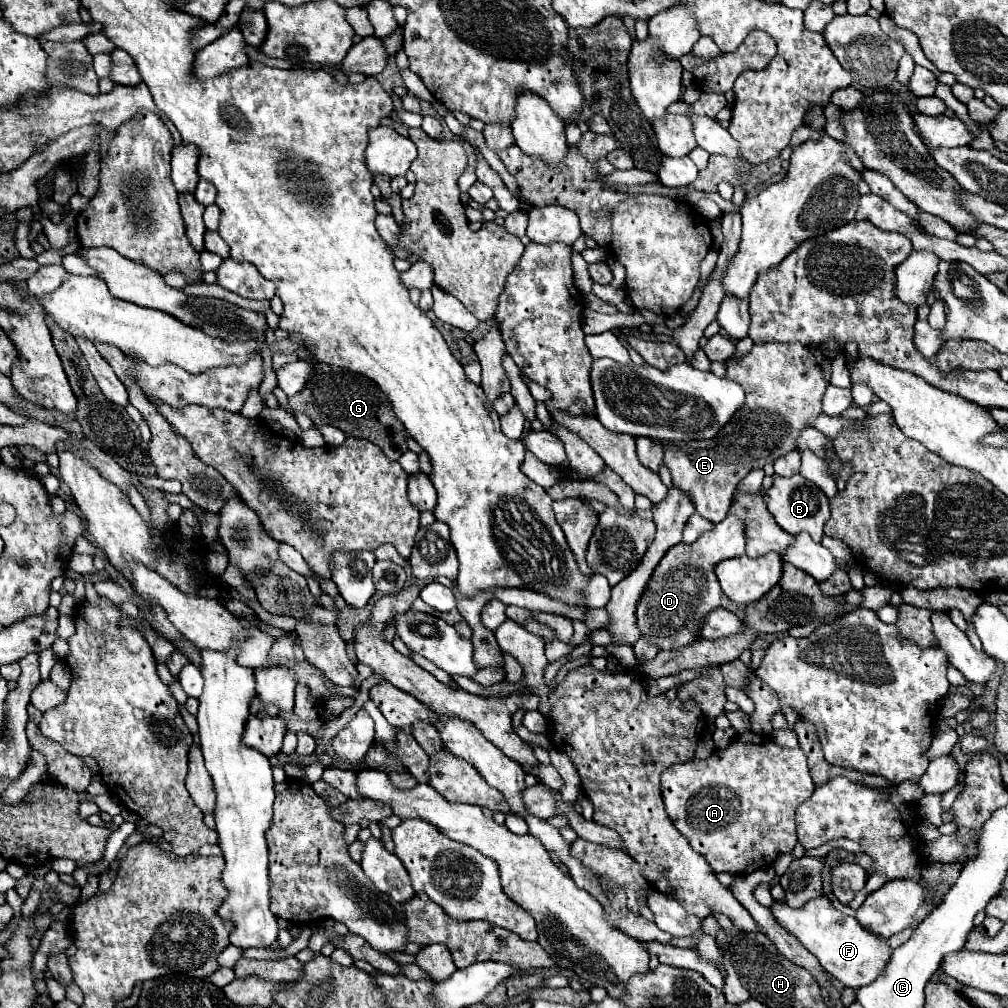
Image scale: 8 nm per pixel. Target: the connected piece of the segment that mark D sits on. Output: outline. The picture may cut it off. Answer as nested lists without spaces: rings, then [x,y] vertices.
[[[728,514],[710,532],[704,532],[694,544],[676,544],[666,552],[654,570],[636,608],[642,636],[660,650],[674,650],[698,638],[702,616],[720,606],[722,588],[714,576],[714,566],[726,558],[742,556],[746,546],[746,524],[742,518]]]

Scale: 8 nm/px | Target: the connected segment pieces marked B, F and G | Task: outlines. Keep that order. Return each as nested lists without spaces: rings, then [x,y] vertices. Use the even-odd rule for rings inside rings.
[[[800,474],[790,478],[774,476],[774,486],[766,494],[766,506],[774,516],[774,520],[778,522],[778,526],[788,534],[796,536],[798,532],[808,532],[816,542],[822,540],[824,524],[830,518],[830,506],[828,506],[826,494],[814,482],[804,480]]]
[[[824,894],[810,900],[800,910],[790,912],[788,906],[782,902],[774,902],[770,910],[774,918],[782,924],[782,928],[786,928],[792,936],[796,936],[804,944],[804,948],[818,958],[818,962],[826,972],[830,972],[834,978],[838,978],[842,984],[850,988],[862,988],[872,984],[878,976],[882,976],[886,964],[890,962],[892,948],[888,940],[874,936],[872,932],[864,930],[852,916],[838,912],[832,906],[832,900]]]
[[[314,364],[314,372],[310,374],[310,380],[306,382],[304,390],[288,398],[288,404],[292,412],[308,414],[314,424],[330,424],[340,428],[346,436],[366,438],[374,442],[384,450],[390,460],[398,460],[408,450],[408,432],[404,424],[394,416],[388,396],[378,388],[378,384],[374,384],[362,374],[354,374],[338,366]]]

